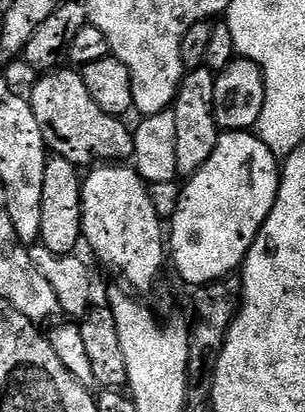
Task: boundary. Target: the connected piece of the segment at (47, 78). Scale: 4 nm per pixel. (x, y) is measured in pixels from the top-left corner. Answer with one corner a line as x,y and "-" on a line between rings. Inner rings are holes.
55,69
43,74
42,79
28,91
30,108
36,113
40,133
47,148
53,154
72,161
79,169
90,169
107,163
121,164
134,153
134,133
117,115
104,113
96,101
92,101
81,74
77,70

